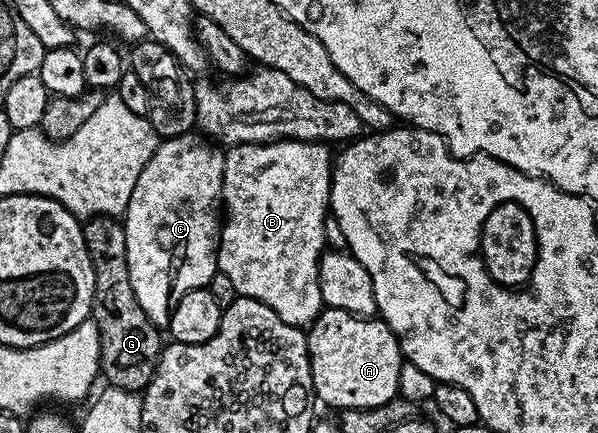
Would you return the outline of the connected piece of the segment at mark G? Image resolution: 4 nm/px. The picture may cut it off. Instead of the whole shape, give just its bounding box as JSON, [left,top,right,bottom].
[81,215,163,392]

